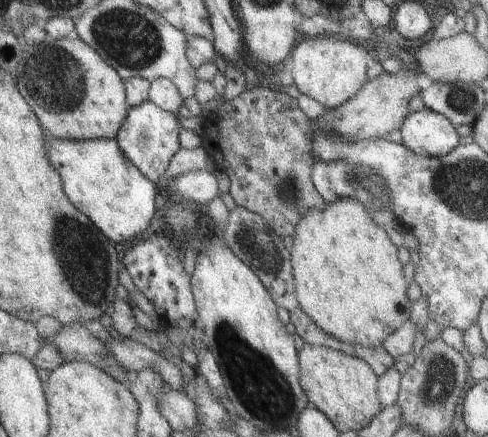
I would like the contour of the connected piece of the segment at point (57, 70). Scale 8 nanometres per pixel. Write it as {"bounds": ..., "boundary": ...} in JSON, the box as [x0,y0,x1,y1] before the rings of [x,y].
{"bounds":[17,38,128,139],"boundary":[[[79,38],[26,46],[17,70],[18,91],[54,139],[112,139],[128,115],[126,81]]]}

